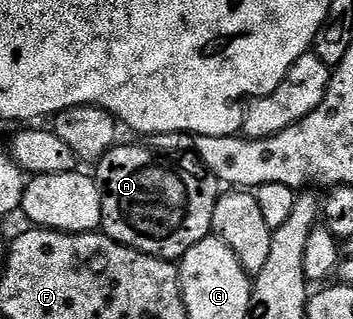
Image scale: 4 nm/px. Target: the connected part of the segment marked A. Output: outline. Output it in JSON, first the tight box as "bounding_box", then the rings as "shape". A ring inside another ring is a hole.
{"bounding_box":[95,146,219,259],"shape":[[[114,146],[95,166],[101,188],[100,229],[111,240],[144,254],[181,259],[199,240],[210,237],[213,229],[219,183],[214,174],[200,173],[184,170],[153,148]]]}

